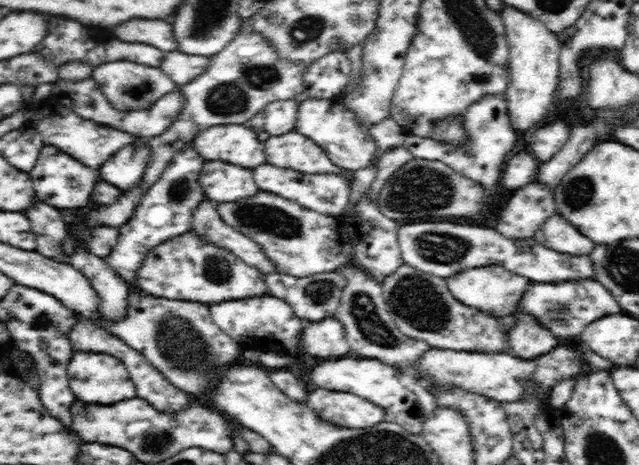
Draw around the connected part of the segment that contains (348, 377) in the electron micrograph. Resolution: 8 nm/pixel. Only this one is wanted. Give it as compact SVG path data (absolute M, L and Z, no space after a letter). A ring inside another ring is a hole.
M342 358L334 362L322 362L314 366L310 372L302 372L307 386L313 389L325 388L336 392L350 392L364 398L384 409L386 422L400 424L406 430L419 434L423 429L424 419L431 415L437 407L436 397L414 374L398 369L376 360L358 360L358 358Z

